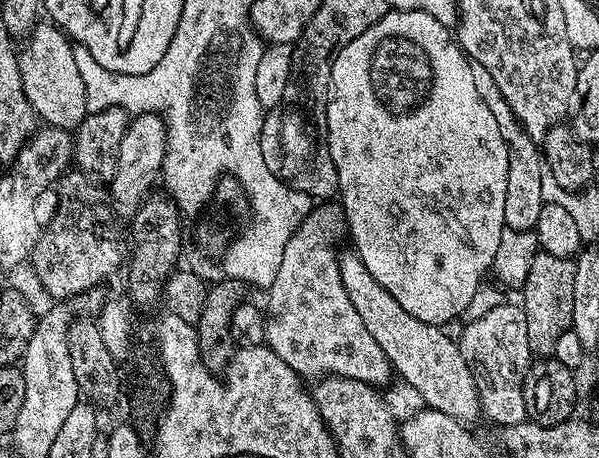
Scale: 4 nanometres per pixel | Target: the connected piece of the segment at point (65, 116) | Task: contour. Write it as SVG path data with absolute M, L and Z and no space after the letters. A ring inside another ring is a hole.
M43 19L26 38L24 45L27 46L18 54L21 83L29 103L35 108L36 118L56 129L78 129L89 110L85 79L81 79L81 71L77 71L75 45L71 38L58 25Z

